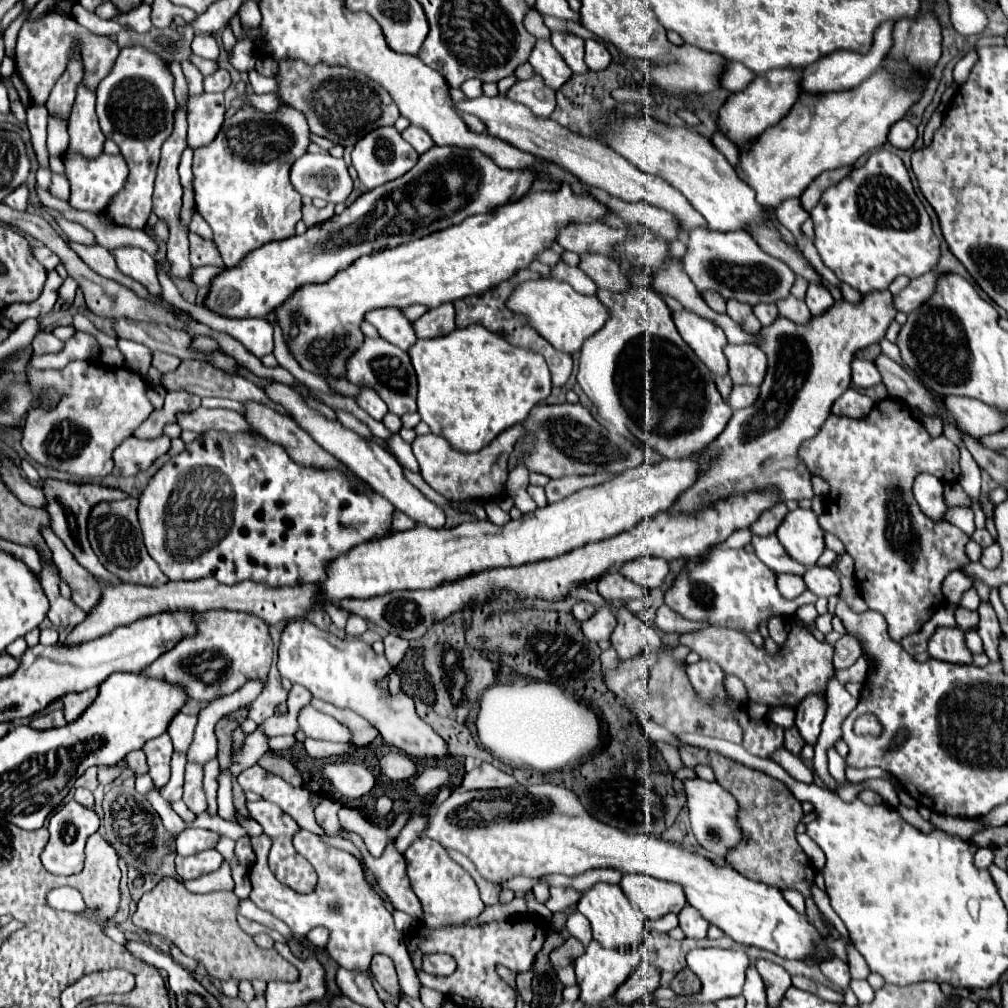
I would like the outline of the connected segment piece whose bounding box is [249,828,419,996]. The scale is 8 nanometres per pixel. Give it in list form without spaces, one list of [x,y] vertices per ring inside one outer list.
[[[303,828],[297,830],[297,834],[293,836],[293,846],[301,856],[305,856],[311,862],[311,866],[315,868],[315,872],[319,876],[317,888],[311,894],[297,894],[289,886],[281,884],[267,866],[269,836],[261,834],[261,836],[251,838],[251,846],[253,846],[253,852],[257,858],[255,858],[253,868],[249,870],[249,880],[253,886],[249,900],[255,906],[259,906],[261,910],[267,910],[275,918],[283,920],[299,936],[305,936],[315,926],[325,926],[331,932],[327,952],[341,968],[359,970],[371,977],[370,962],[373,954],[387,954],[395,962],[401,990],[405,994],[419,996],[419,978],[409,960],[409,954],[405,948],[405,938],[403,938],[403,934],[397,932],[397,928],[393,924],[393,916],[385,908],[379,892],[373,890],[367,884],[367,880],[363,878],[361,864],[357,862],[355,856],[351,856],[345,850],[325,844],[317,834],[313,834],[309,830],[303,830]]]

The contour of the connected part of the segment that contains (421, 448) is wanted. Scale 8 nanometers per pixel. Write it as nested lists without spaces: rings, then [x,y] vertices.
[[[523,424],[513,426],[511,430],[505,430],[499,434],[489,446],[481,448],[479,452],[465,454],[455,450],[443,436],[427,434],[417,436],[413,442],[413,454],[419,462],[419,474],[423,480],[441,496],[447,500],[465,500],[465,498],[477,498],[477,500],[493,500],[505,494],[505,482],[507,482],[507,458],[515,446],[515,442],[521,438]]]

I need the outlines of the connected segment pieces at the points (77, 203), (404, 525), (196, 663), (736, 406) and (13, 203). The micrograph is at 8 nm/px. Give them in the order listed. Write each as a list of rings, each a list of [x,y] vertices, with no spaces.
[[[65,152],[63,154],[63,166],[65,166],[65,174],[71,182],[71,200],[69,204],[77,210],[87,210],[97,214],[99,210],[103,210],[109,202],[111,196],[115,196],[127,182],[127,162],[121,154],[99,154],[97,158],[85,158],[83,154],[77,152]]]
[[[395,511],[392,517],[391,532],[405,531],[415,527],[416,524],[406,514]]]
[[[209,610],[205,614],[197,614],[197,628],[199,632],[195,638],[181,640],[173,650],[159,656],[141,673],[167,678],[169,682],[179,682],[185,686],[189,698],[207,702],[233,694],[249,680],[261,680],[267,684],[269,668],[273,662],[273,640],[265,620],[245,612]]]
[[[733,386],[727,404],[731,406],[731,410],[741,410],[753,404],[753,400],[757,400],[759,396],[759,388],[757,386]]]
[[[19,186],[17,190],[13,190],[7,198],[5,204],[15,208],[15,210],[25,210],[27,208],[27,200],[29,200],[29,190],[25,186]]]

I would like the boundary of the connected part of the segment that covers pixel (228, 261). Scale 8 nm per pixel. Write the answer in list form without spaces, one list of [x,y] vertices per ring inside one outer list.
[[[285,106],[277,114],[261,114],[249,108],[235,112],[227,118],[209,146],[201,146],[193,156],[193,192],[195,210],[211,226],[215,244],[227,268],[237,266],[251,250],[265,246],[267,242],[285,240],[295,234],[295,224],[301,220],[301,194],[289,182],[291,164],[307,152],[309,126],[305,116],[291,106]]]

